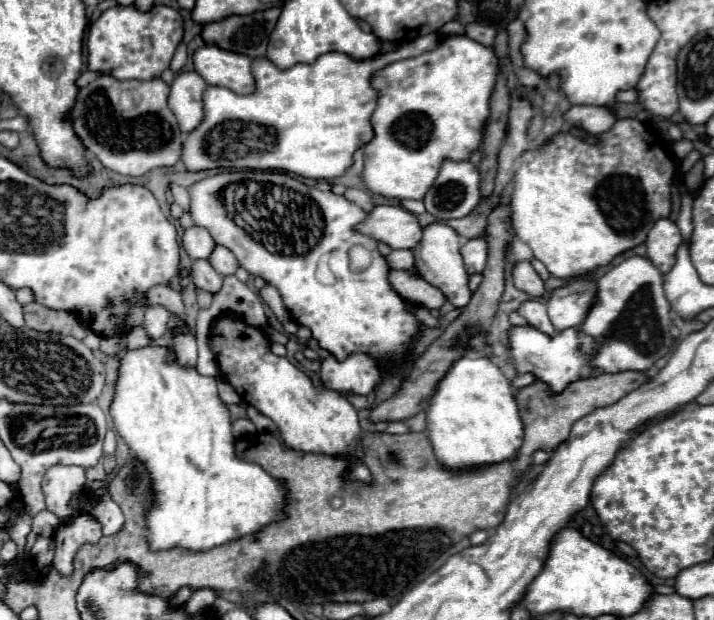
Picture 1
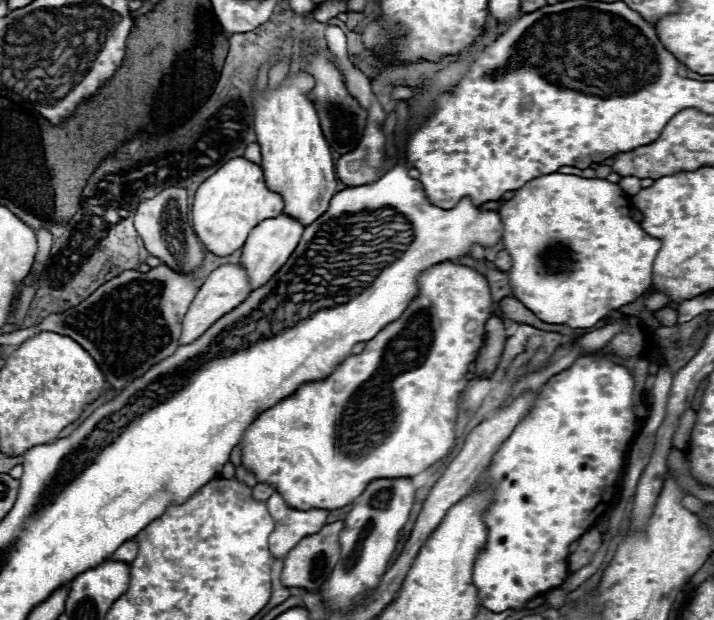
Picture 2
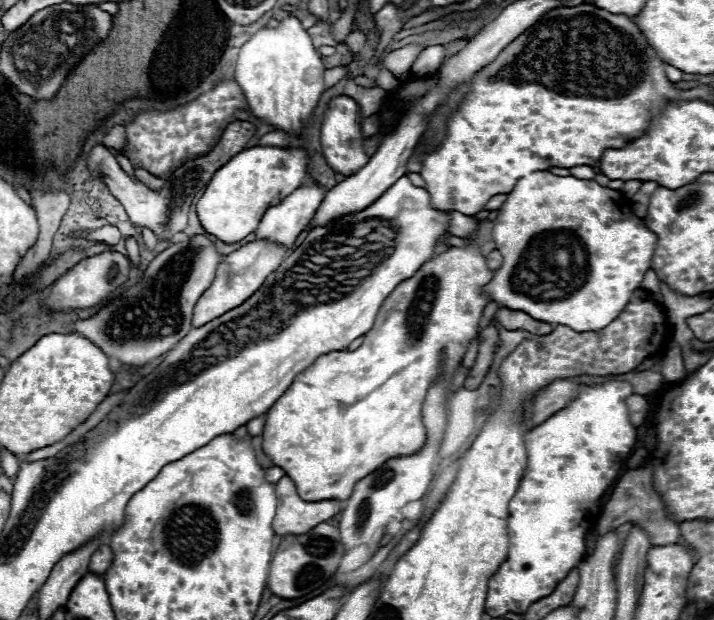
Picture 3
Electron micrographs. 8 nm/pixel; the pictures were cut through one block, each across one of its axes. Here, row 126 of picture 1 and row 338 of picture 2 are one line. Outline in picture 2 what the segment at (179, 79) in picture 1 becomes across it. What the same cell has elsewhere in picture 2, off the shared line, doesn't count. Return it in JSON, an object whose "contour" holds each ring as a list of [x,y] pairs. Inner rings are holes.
{"contour":[[[222,264],[218,266],[208,278],[206,282],[200,286],[196,298],[192,300],[184,322],[182,322],[182,336],[180,336],[180,344],[188,344],[192,340],[196,340],[198,336],[202,336],[220,316],[228,314],[232,308],[236,308],[236,304],[242,304],[248,296],[250,296],[252,288],[248,284],[248,274],[244,272],[242,264]]]}

